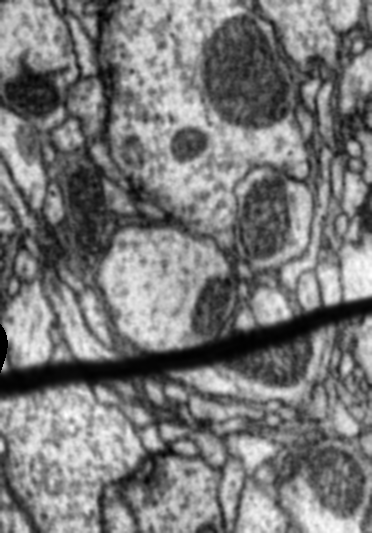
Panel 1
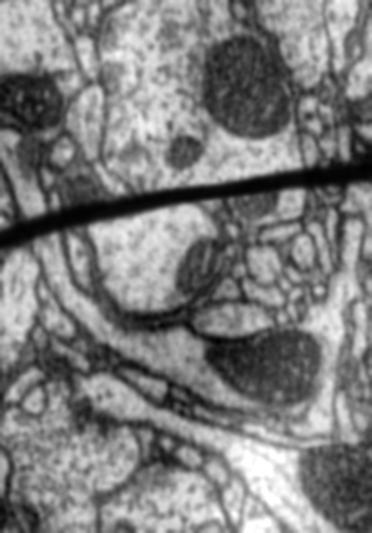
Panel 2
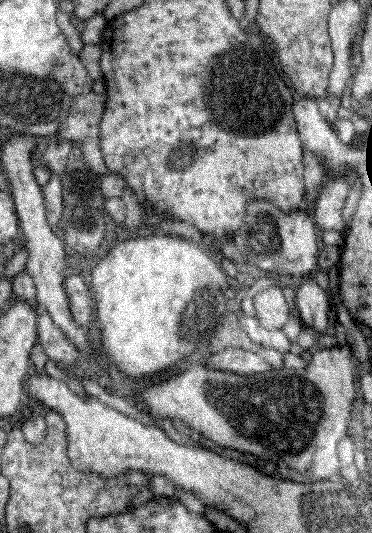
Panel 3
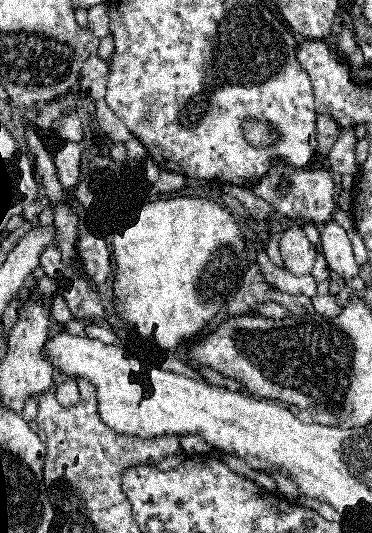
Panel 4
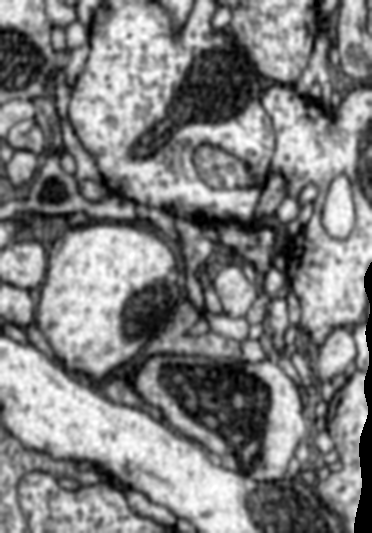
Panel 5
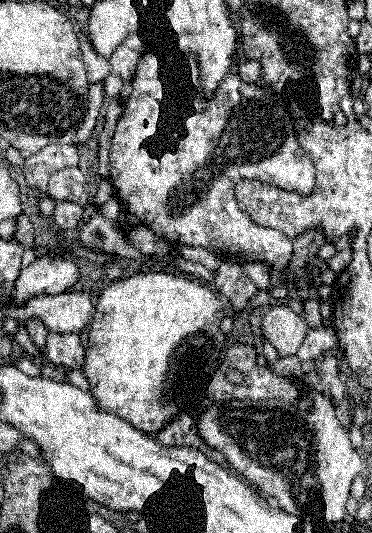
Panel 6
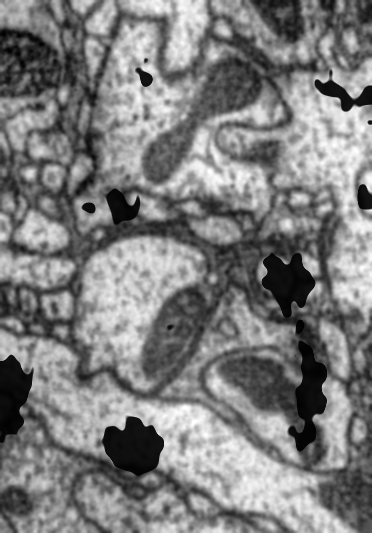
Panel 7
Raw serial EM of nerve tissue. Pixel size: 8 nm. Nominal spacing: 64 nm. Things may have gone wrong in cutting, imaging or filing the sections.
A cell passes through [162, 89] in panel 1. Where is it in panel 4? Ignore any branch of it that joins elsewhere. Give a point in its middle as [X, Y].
[195, 55]

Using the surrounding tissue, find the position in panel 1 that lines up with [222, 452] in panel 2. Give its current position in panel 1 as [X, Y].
[219, 444]

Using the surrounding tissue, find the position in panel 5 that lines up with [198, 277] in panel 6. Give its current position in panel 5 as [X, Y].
[152, 234]

